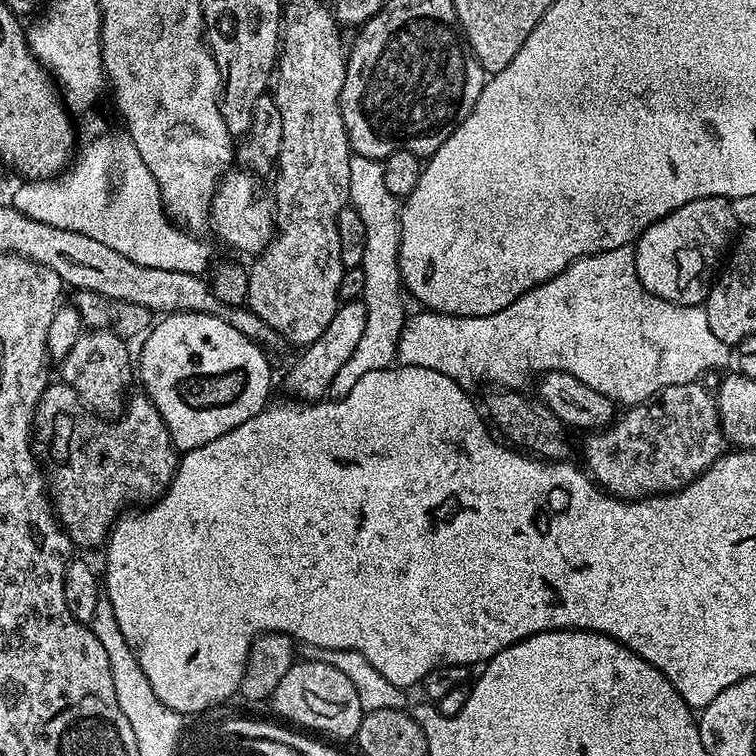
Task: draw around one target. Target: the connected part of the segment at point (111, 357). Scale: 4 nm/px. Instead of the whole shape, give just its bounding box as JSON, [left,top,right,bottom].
[59,330,134,418]

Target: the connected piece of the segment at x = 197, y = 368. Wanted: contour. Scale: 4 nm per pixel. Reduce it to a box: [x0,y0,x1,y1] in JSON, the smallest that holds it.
[138,312,272,453]

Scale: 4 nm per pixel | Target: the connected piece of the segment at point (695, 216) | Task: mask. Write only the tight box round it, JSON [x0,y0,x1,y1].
[635,196,737,305]

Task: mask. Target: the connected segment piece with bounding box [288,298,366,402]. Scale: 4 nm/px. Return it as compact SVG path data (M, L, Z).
M349 299L337 308L334 318L330 318L330 326L312 344L303 349L304 352L292 364L292 373L288 376L288 388L293 397L304 402L316 402L331 389L338 370L354 354L358 342L366 331L366 306L363 299Z

